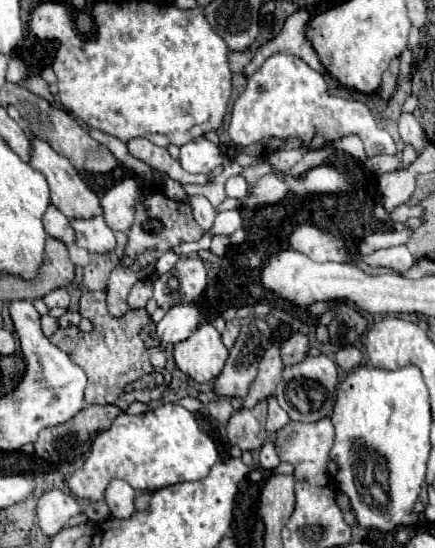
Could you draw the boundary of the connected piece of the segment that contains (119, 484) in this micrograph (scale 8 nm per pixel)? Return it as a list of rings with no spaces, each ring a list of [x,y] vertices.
[[[111,480],[109,488],[105,490],[105,502],[109,504],[113,518],[129,518],[135,514],[133,498],[137,490],[133,490],[125,480]]]

